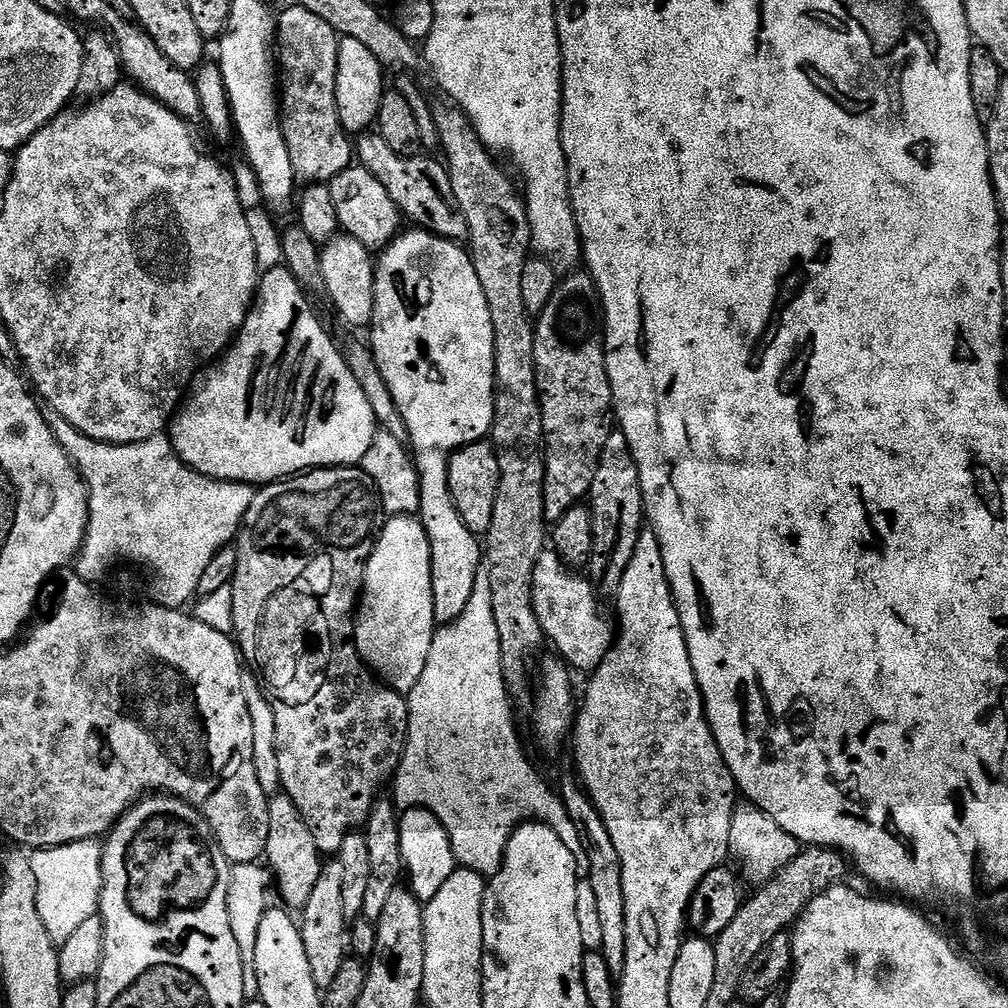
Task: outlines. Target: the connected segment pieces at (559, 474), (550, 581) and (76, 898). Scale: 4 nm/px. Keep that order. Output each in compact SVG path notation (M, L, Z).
M584 270L563 277L546 310L535 317L534 327L534 366L544 427L544 519L555 522L591 493L594 470L606 438L614 431L604 353L604 303L594 278Z
M545 550L536 563L532 575L532 605L538 614L545 637L569 669L581 668L584 674L591 673L604 661L612 649L614 624L604 617L600 609L601 597L591 579L563 564L555 550Z
M99 839L75 840L57 848L37 848L31 853L34 878L38 878L38 914L42 914L46 931L58 946L64 944L86 918L97 915L100 892L104 889L103 857Z

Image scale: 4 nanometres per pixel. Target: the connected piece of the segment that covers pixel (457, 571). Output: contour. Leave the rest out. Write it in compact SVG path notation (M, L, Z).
M423 230L401 231L400 235L379 253L375 261L376 285L374 286L374 318L370 325L372 332L371 347L374 349L378 370L389 387L390 394L397 404L398 412L409 431L410 451L416 462L416 469L420 475L420 510L418 519L424 525L430 550L432 551L432 593L434 594L434 614L437 625L443 626L454 622L466 610L466 602L470 602L474 582L478 570L482 567L482 544L477 536L470 530L466 530L466 522L458 514L458 510L452 501L452 495L448 489L448 458L457 448L465 448L467 444L473 444L485 439L491 433L494 422L494 402L496 401L496 371L494 370L494 322L490 322L490 306L486 302L486 294L482 294L482 282L478 282L478 274L474 274L471 255L464 252L459 243L447 240L441 236L435 236L433 232Z

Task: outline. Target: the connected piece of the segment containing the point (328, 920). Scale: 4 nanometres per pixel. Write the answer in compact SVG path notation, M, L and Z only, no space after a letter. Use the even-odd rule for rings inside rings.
M338 858L321 867L318 882L310 893L310 902L302 909L298 916L302 943L306 948L307 961L310 962L311 977L320 990L330 986L342 962L346 959L346 941L350 936L350 922L346 914L342 914L342 862Z

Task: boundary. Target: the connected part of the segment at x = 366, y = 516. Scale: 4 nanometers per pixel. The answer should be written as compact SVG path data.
M345 466L343 468L314 468L303 474L297 474L291 478L285 478L282 480L277 480L273 483L263 485L257 491L254 502L250 502L250 510L246 510L244 515L244 523L240 525L240 531L234 541L234 547L236 553L238 554L238 570L234 574L232 579L231 587L233 590L233 626L234 626L234 640L238 645L238 651L245 661L248 660L253 669L258 673L259 679L262 681L262 687L264 690L264 695L268 697L268 700L272 704L272 709L274 710L274 726L278 726L278 774L280 775L280 786L283 792L283 795L289 796L294 802L294 806L298 806L298 814L306 822L306 826L310 826L310 834L314 834L314 842L318 846L318 850L322 854L336 854L339 853L340 847L346 838L357 830L363 829L365 826L364 823L368 820L368 828L364 832L364 837L366 838L366 846L370 846L370 882L366 889L366 899L362 902L362 910L364 911L363 919L370 920L375 922L378 918L382 918L382 910L386 906L386 902L390 898L390 894L394 894L394 890L401 885L402 877L405 875L406 869L404 866L404 859L402 858L402 842L400 841L400 822L398 819L398 809L391 799L380 800L376 804L376 795L380 792L380 787L384 783L391 781L397 770L400 768L400 760L404 757L404 747L408 741L408 701L403 695L399 692L395 692L393 688L388 687L387 684L381 682L374 675L371 668L367 667L363 660L360 659L358 650L356 649L356 621L354 619L358 611L358 601L362 596L362 589L364 586L364 567L368 564L368 559L370 554L374 550L376 545L377 535L382 527L382 509L380 506L380 495L376 492L376 487L374 482L369 478L363 470L363 467L360 466Z

